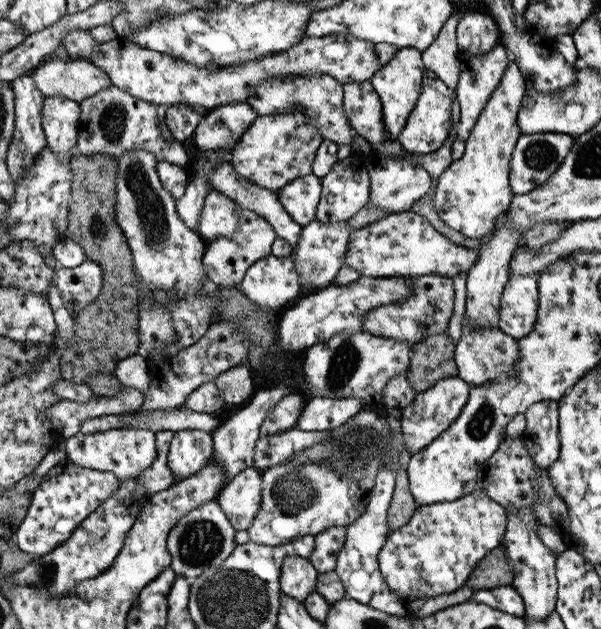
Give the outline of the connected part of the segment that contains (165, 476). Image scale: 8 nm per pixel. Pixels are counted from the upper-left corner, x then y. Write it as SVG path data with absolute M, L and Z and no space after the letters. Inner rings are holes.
M172 430L156 432L156 459L150 467L147 467L138 475L141 485L148 489L150 496L172 487L179 481L168 464L169 445L173 441L174 434L175 431Z

